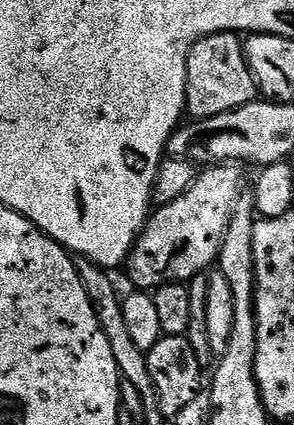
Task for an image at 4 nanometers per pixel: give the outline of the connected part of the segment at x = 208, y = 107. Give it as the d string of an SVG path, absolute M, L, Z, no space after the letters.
M215 33L192 47L186 75L186 109L196 119L222 115L257 100L256 81L244 54L244 41L234 33Z

